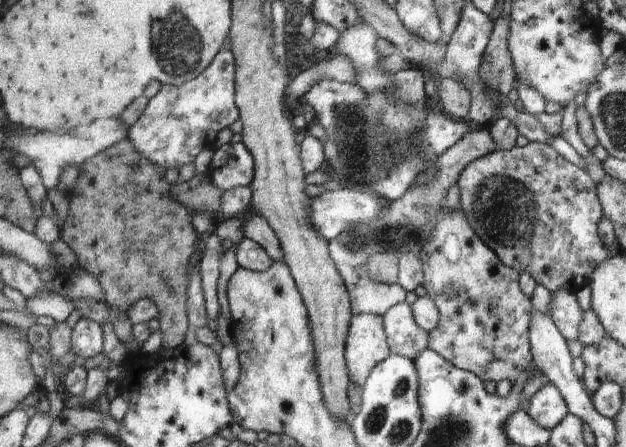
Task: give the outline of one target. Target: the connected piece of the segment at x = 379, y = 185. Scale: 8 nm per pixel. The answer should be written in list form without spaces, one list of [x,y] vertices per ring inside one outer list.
[[[414,66],[413,68],[407,68],[393,73],[391,80],[393,80],[393,84],[395,84],[395,86],[393,86],[393,96],[391,96],[389,101],[378,96],[373,96],[371,92],[365,92],[365,89],[361,88],[359,85],[347,84],[347,82],[338,82],[337,80],[319,80],[317,84],[313,84],[313,86],[311,86],[311,89],[302,98],[312,107],[312,111],[316,114],[316,122],[323,126],[323,130],[325,130],[325,138],[323,138],[322,144],[324,145],[326,162],[323,170],[328,172],[330,177],[335,177],[339,180],[345,180],[345,178],[355,180],[355,182],[352,182],[354,186],[364,188],[371,194],[376,195],[379,199],[389,200],[392,202],[400,199],[406,191],[413,186],[416,182],[417,176],[421,174],[421,170],[427,170],[427,168],[431,166],[431,162],[433,162],[438,155],[443,155],[449,148],[460,143],[460,141],[464,139],[469,132],[471,132],[471,128],[469,128],[465,122],[451,120],[449,116],[445,118],[445,114],[443,114],[442,109],[438,112],[435,112],[435,110],[427,110],[425,80],[423,80],[422,72],[423,70],[421,68]]]

